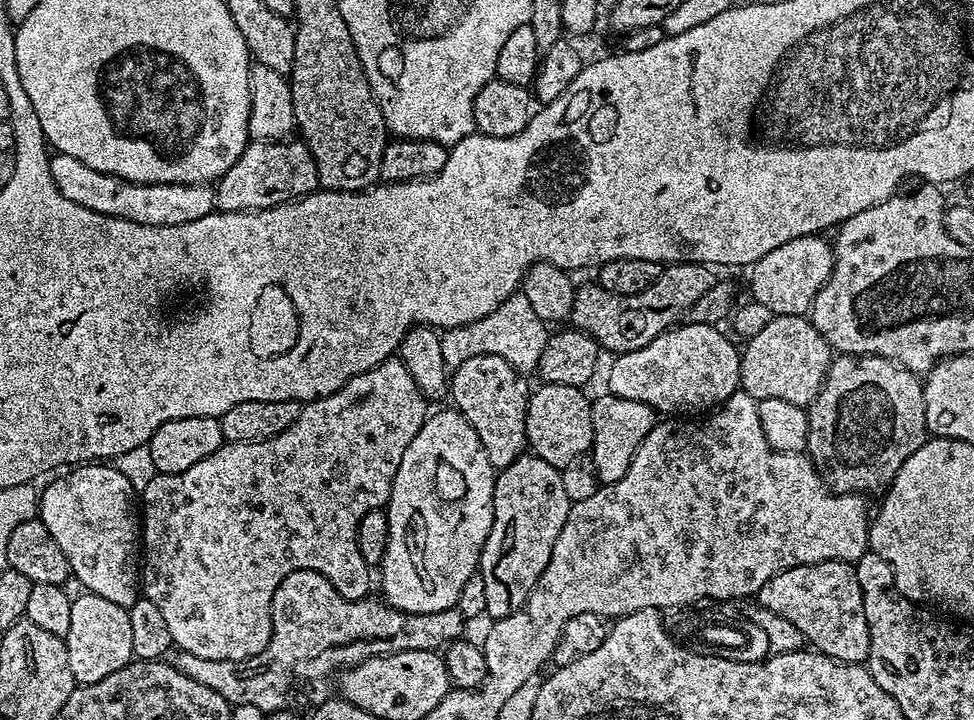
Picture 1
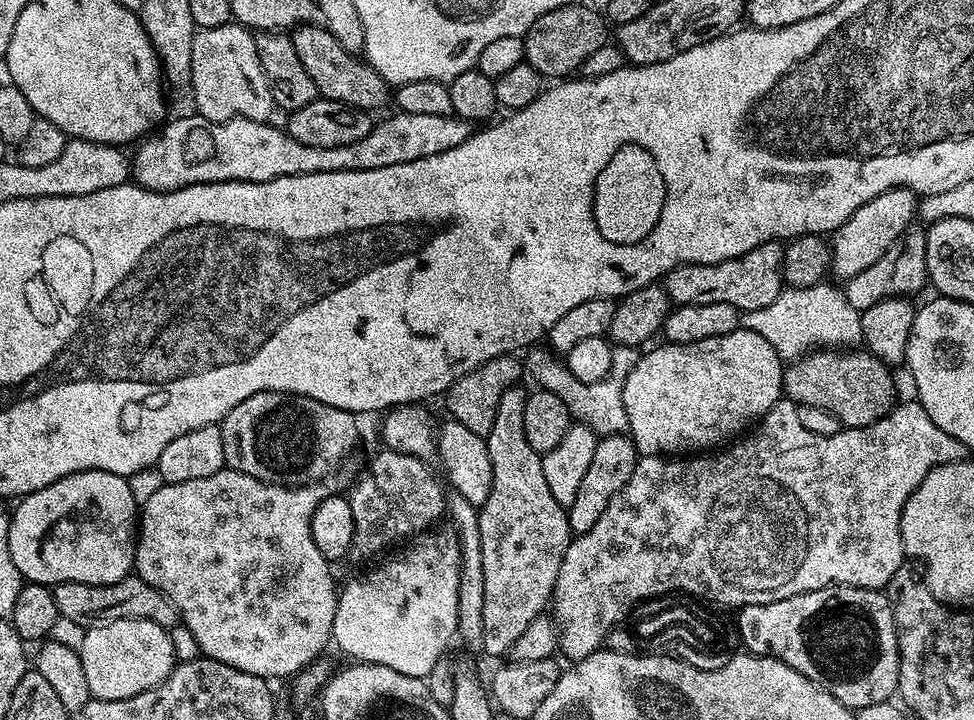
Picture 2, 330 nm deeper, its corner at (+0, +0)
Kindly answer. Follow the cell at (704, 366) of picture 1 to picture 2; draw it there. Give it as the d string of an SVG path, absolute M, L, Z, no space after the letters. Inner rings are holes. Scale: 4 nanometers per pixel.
M741 326L730 334L706 338L702 342L664 342L661 345L661 348L646 353L633 368L631 365L624 377L622 402L628 419L627 435L640 456L676 458L681 454L700 454L727 445L749 426L755 425L782 399L785 361L762 334L754 334L749 328Z

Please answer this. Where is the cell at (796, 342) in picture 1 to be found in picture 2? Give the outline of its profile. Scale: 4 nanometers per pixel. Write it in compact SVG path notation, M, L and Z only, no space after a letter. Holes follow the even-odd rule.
M813 350L785 367L783 395L797 406L818 406L834 414L845 428L861 428L887 416L897 403L896 384L888 372L889 365L867 350Z

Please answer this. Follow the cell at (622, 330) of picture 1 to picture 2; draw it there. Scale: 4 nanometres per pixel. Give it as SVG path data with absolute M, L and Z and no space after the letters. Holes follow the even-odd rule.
M771 240L754 250L717 264L680 264L663 277L662 287L666 290L669 301L673 305L705 304L706 302L730 302L730 306L739 308L741 313L762 310L762 306L770 306L774 298L782 290L782 269L784 267L784 244L779 240Z

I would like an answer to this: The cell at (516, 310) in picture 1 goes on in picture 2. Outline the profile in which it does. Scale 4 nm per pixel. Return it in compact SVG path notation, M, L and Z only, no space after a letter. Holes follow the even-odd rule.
M536 346L527 353L526 372L537 380L539 387L550 394L558 394L562 402L566 402L568 413L573 421L590 426L597 437L618 436L628 431L628 419L626 418L626 406L622 402L622 390L624 389L624 377L626 375L626 363L620 354L613 355L612 374L602 378L593 384L578 382L574 374L570 374L567 363L563 359L557 358L547 347ZM533 351L533 352L532 352ZM532 352L532 353L531 353ZM556 359L556 360L555 360Z

